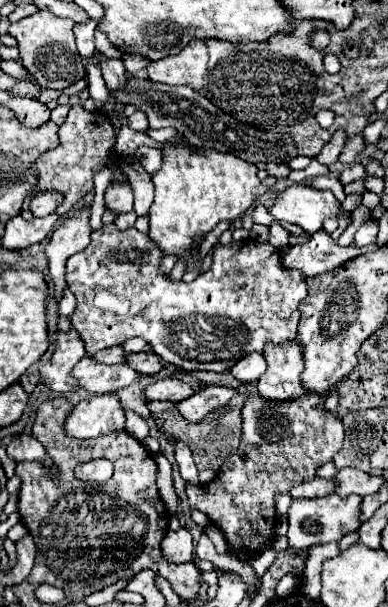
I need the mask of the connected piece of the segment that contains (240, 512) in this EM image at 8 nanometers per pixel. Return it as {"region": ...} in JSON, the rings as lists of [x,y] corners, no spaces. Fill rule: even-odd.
{"region":[[[253,394],[245,400],[243,404],[243,434],[241,434],[241,444],[233,456],[223,462],[219,468],[217,476],[203,486],[193,486],[187,484],[187,500],[191,508],[201,510],[207,514],[207,518],[223,530],[227,542],[231,548],[243,548],[249,556],[261,554],[275,538],[275,494],[277,492],[289,492],[295,484],[307,482],[315,478],[315,472],[321,464],[331,462],[333,454],[337,454],[343,446],[343,424],[341,418],[337,418],[333,412],[329,412],[323,406],[323,400],[319,394],[303,394],[295,400],[287,402],[271,402],[269,398],[263,398],[259,394]],[[247,514],[259,514],[257,522],[249,522]]]}

